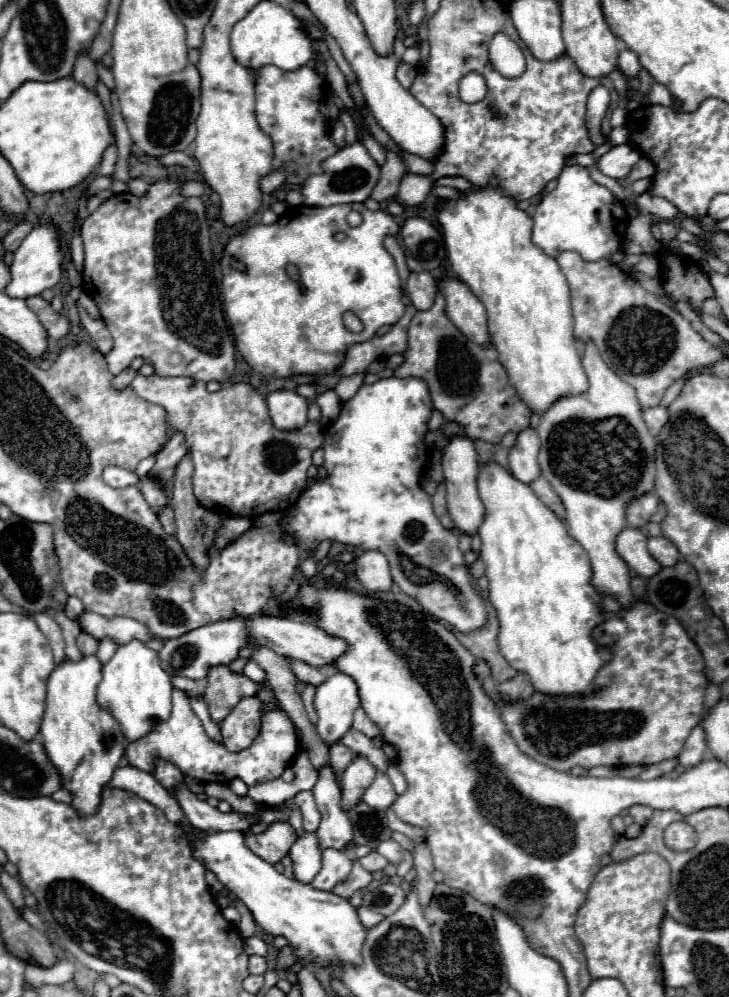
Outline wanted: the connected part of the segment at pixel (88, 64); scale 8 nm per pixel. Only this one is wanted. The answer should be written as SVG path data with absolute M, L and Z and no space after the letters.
M80 51L80 53L76 55L76 63L74 63L72 77L74 77L78 83L82 83L82 85L86 85L88 89L94 91L96 81L98 81L98 75L96 75L96 67L94 67L94 61L90 59L88 51Z

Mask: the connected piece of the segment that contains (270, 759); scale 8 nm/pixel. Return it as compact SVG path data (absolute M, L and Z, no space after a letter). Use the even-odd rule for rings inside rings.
M174 689L172 691L170 717L166 721L154 721L152 731L146 737L132 741L126 747L126 757L128 757L130 765L134 765L142 771L152 771L154 759L162 757L162 759L174 763L176 767L180 767L184 771L184 775L194 777L202 783L216 781L216 783L226 785L232 779L242 779L250 787L250 785L278 779L284 773L284 769L292 763L298 749L300 749L298 747L298 735L296 735L296 727L292 725L290 717L282 709L280 711L278 709L266 709L262 715L260 733L254 739L254 743L246 751L230 753L222 743L216 743L206 735L200 719L190 709L186 693L180 689Z

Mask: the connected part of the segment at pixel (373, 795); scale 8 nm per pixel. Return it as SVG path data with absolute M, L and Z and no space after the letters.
M382 771L376 773L374 783L372 783L372 785L366 789L366 793L364 793L364 801L366 801L370 807L380 809L380 811L388 809L388 807L396 801L394 787L392 787L392 783L390 783L390 779L388 779L386 773L382 773Z

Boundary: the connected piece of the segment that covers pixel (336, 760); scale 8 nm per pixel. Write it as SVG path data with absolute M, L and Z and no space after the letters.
M334 745L334 747L330 747L330 761L332 761L332 765L342 773L348 765L350 765L350 761L356 757L356 753L352 751L352 749L348 749L346 745Z

